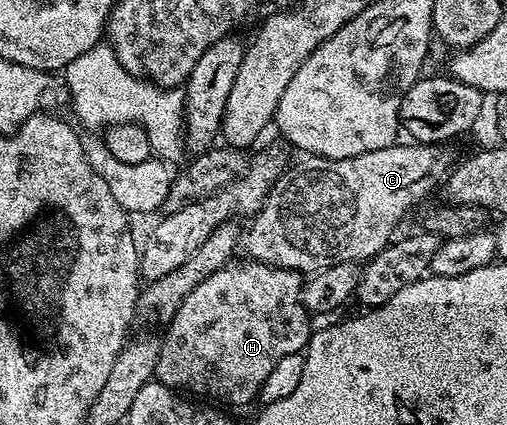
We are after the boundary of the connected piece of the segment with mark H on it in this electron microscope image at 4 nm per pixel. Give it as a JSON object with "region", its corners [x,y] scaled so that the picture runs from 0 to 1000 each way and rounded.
{"region":[[[495,605],[479,607],[452,614],[442,628],[414,642],[359,708],[351,736],[343,736],[339,753],[327,762],[325,779],[331,781],[316,798],[304,885],[310,899],[349,925],[369,925],[379,934],[396,929],[396,941],[450,962],[481,958],[493,944],[497,948],[525,887],[538,875],[540,859],[556,840],[598,828],[619,776],[611,736],[600,725],[594,640],[576,638],[570,628],[540,628]]]}

